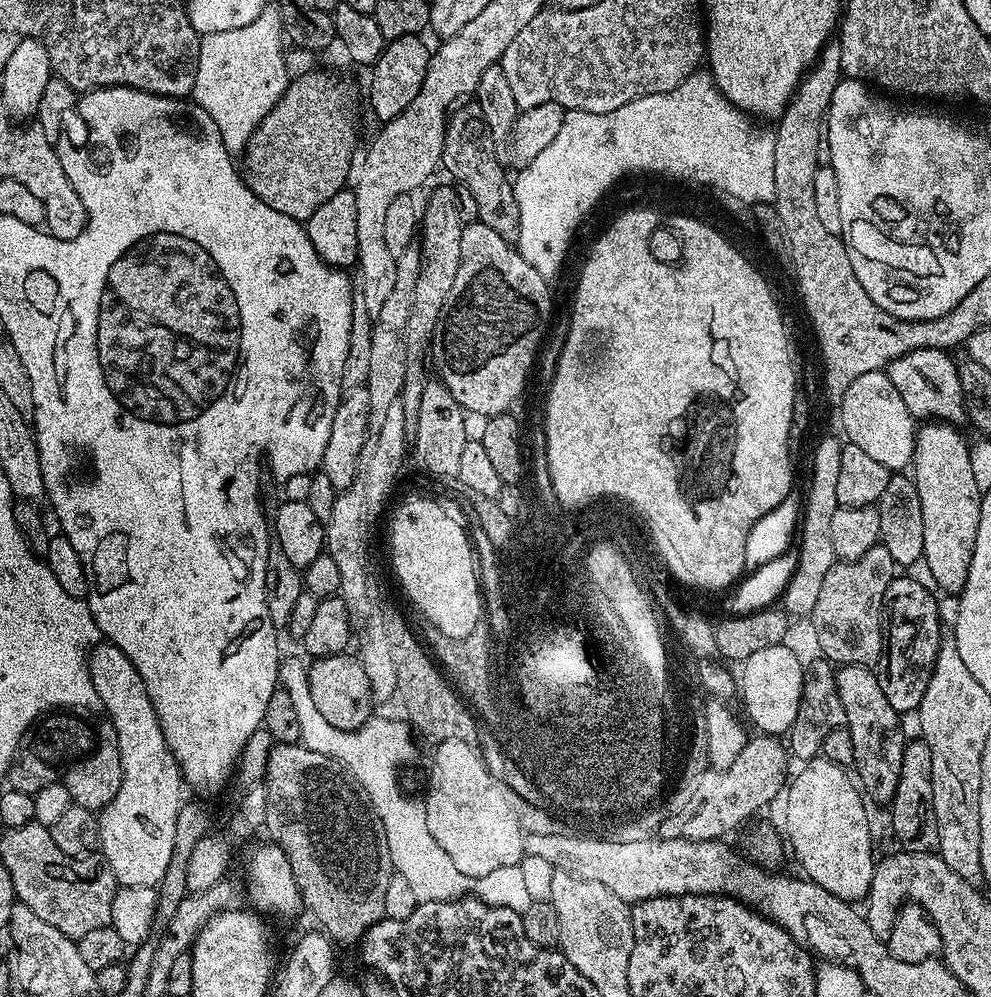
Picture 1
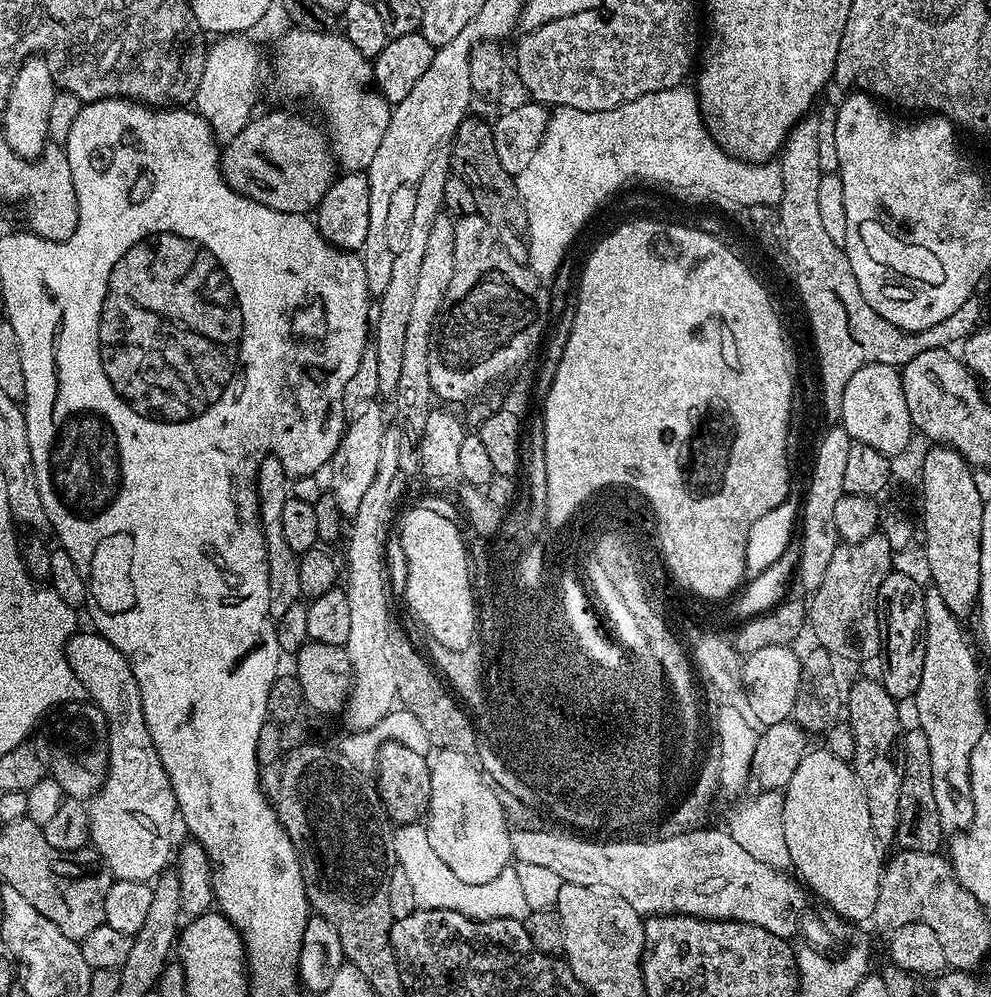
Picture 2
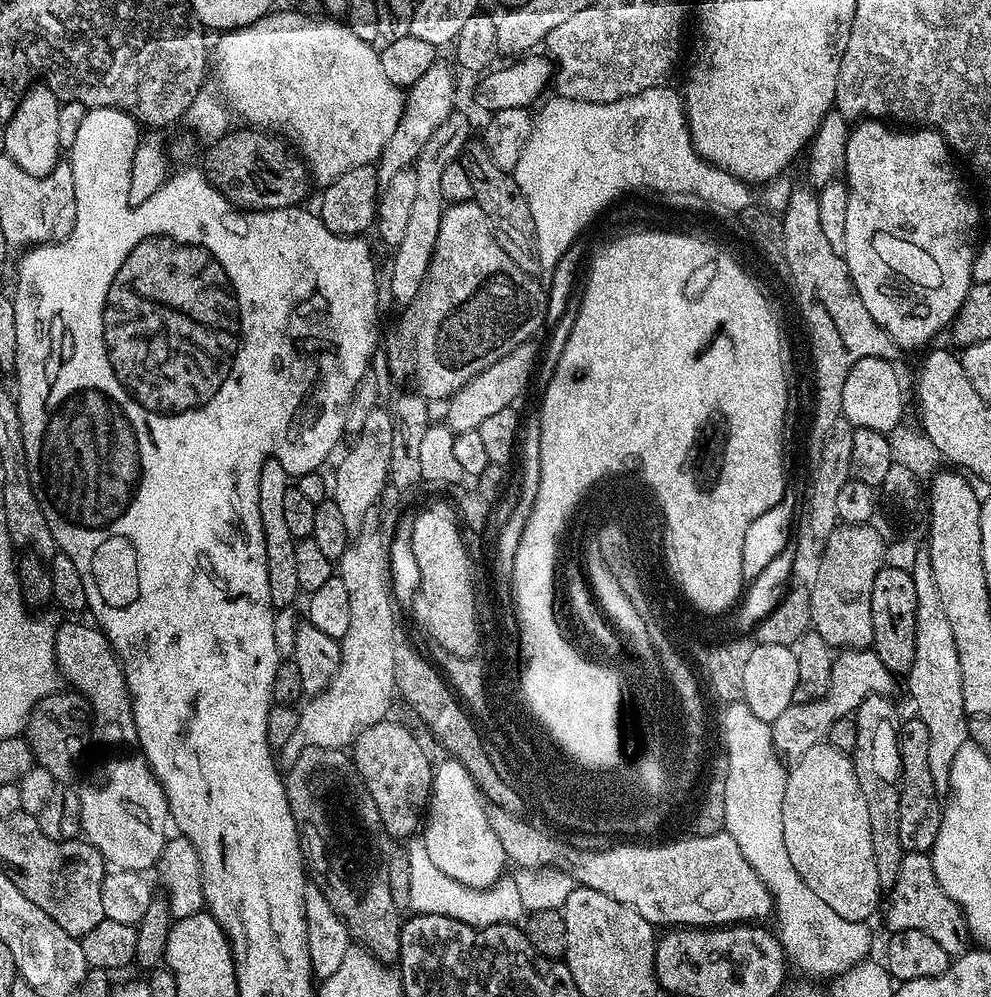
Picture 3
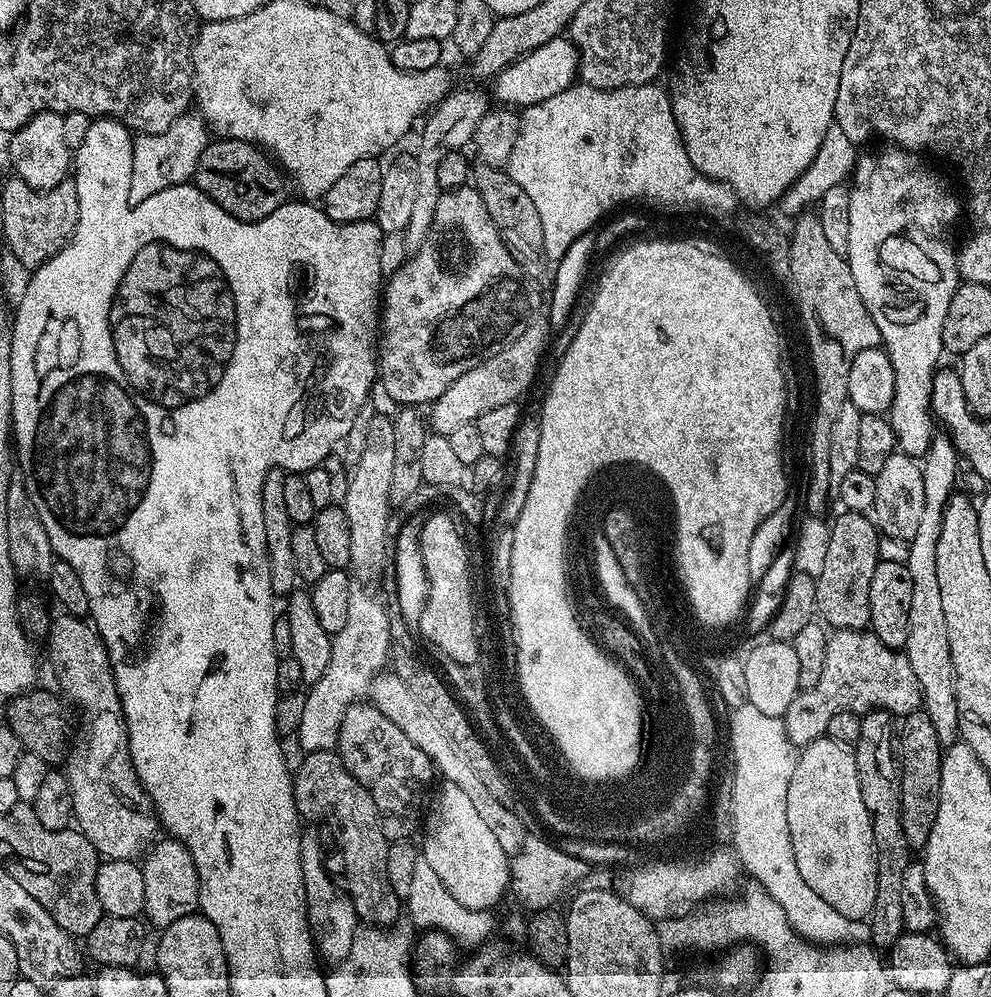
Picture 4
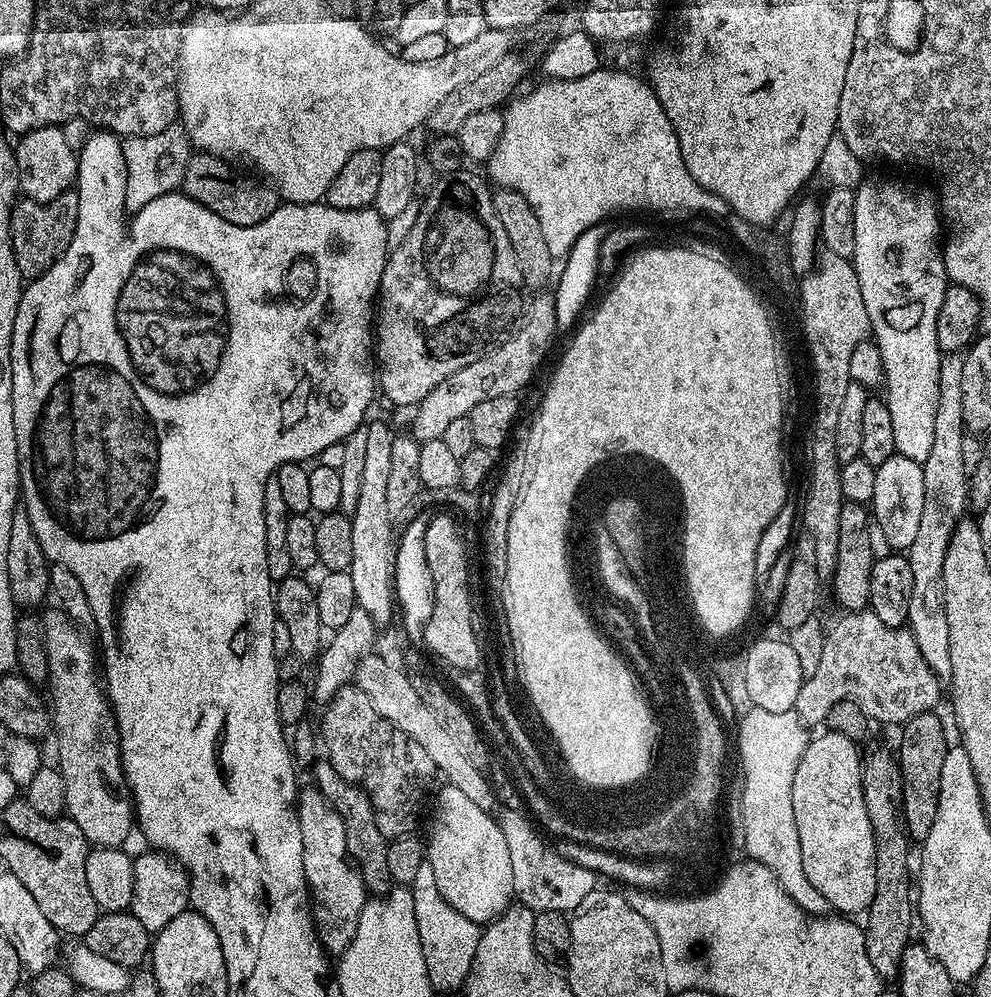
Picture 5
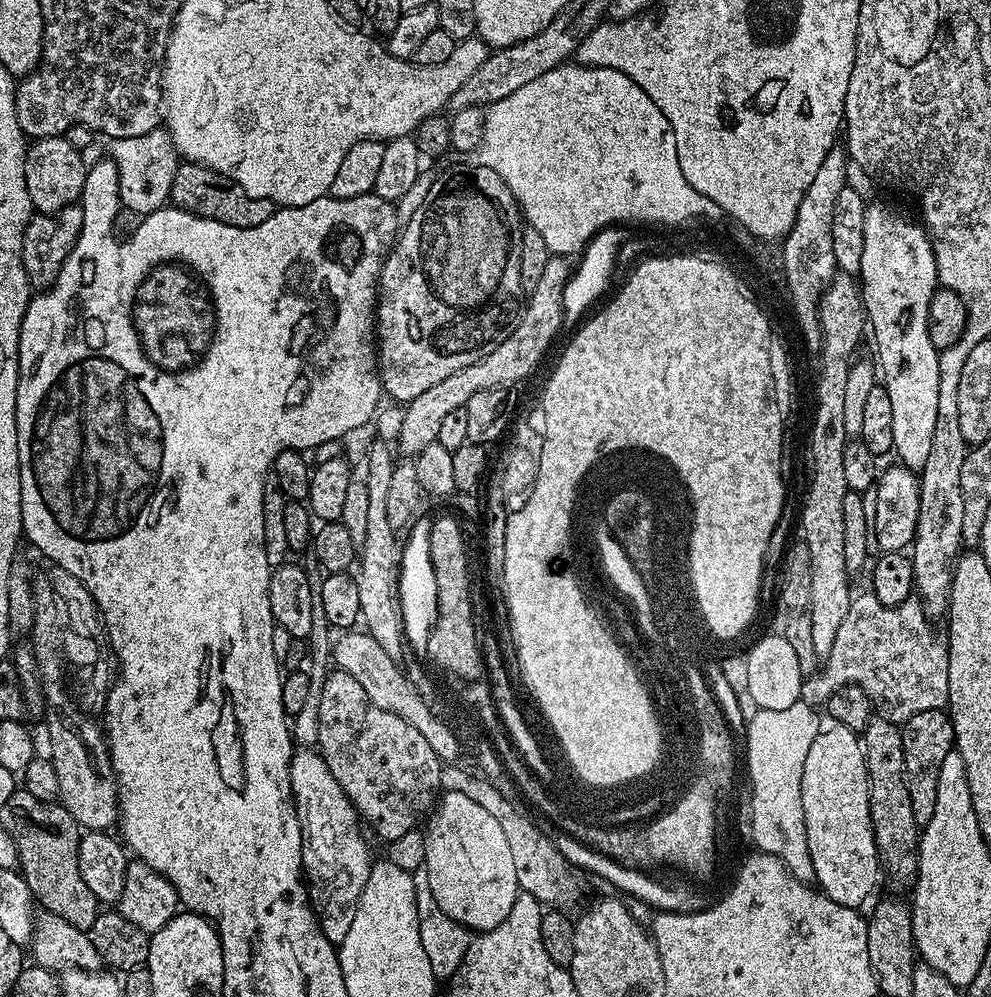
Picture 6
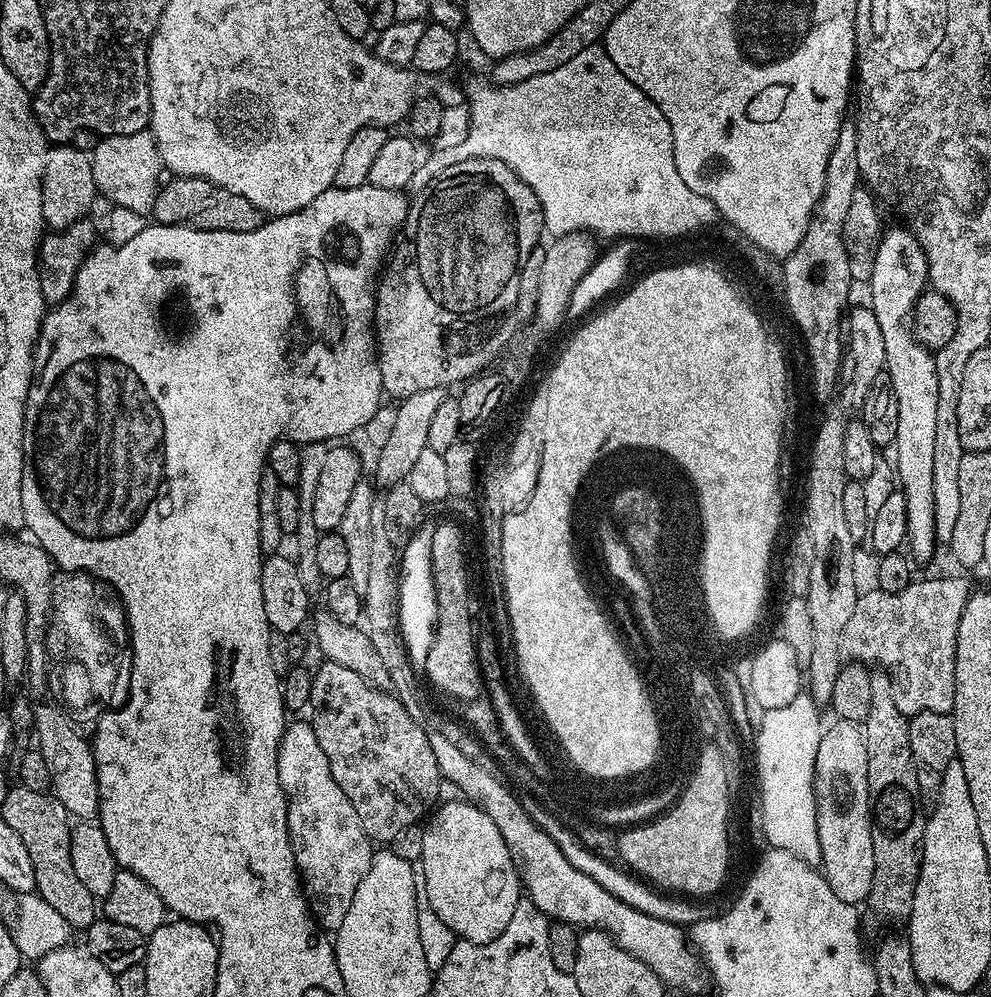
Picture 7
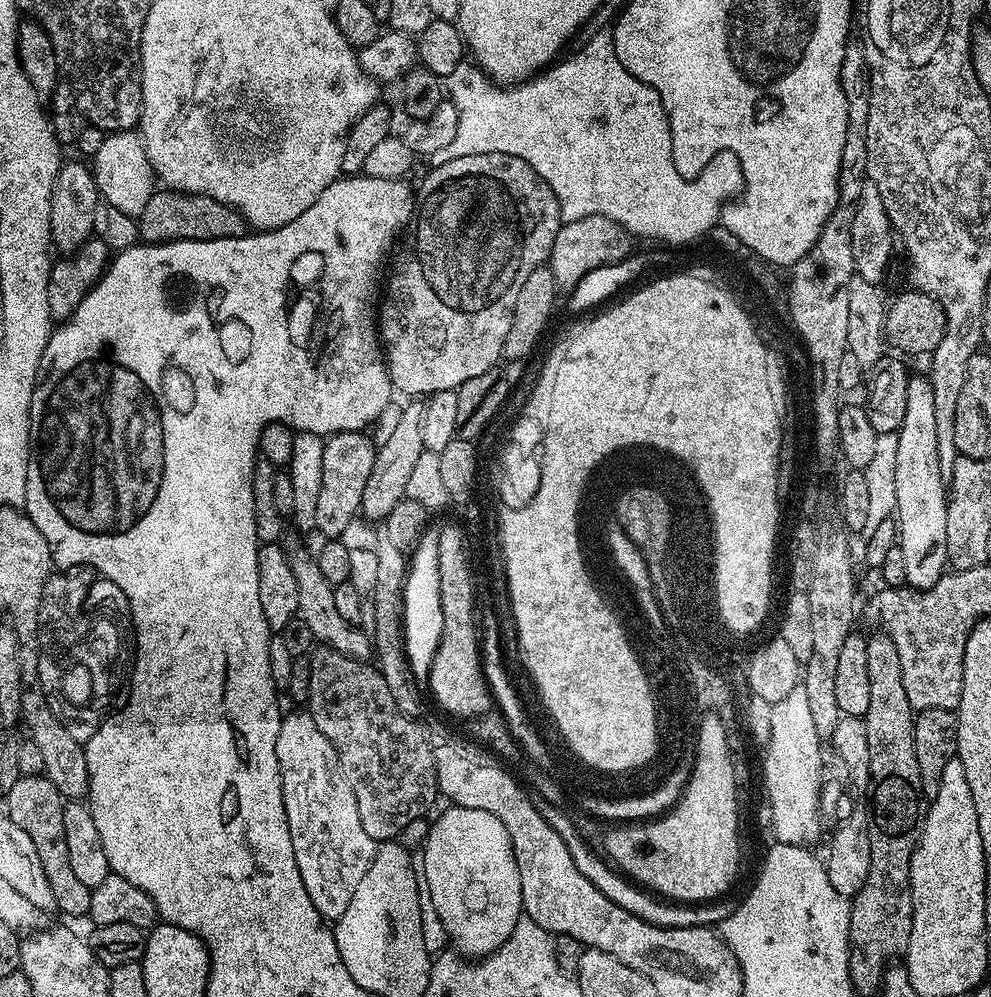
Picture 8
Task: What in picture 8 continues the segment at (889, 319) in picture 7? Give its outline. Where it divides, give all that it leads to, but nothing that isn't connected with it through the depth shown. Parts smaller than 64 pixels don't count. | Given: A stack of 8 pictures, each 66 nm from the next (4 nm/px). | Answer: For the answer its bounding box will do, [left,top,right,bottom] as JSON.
[894,375,949,590]

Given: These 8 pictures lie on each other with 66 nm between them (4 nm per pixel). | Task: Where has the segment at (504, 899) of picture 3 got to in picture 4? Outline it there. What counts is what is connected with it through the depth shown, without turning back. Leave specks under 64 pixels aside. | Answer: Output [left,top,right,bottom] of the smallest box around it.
[406,862,496,950]

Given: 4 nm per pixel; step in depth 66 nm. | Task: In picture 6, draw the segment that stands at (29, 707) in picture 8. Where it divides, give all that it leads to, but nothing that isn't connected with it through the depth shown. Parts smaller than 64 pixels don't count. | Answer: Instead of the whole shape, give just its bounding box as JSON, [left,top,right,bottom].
[47,720,120,832]

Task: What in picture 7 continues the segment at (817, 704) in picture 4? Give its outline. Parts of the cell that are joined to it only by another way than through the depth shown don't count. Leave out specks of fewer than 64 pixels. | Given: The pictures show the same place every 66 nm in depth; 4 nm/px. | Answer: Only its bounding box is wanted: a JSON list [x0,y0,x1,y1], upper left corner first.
[842,576,970,718]

